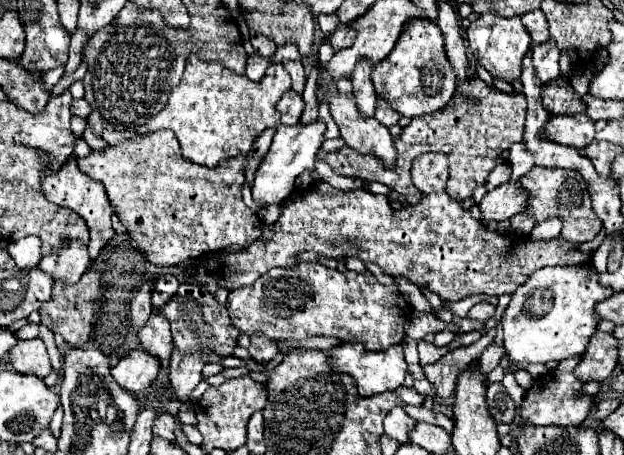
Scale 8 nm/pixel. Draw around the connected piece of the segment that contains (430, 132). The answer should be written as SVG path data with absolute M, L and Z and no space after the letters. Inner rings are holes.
M470 75L468 83L456 89L452 103L448 103L448 107L432 115L420 115L412 119L412 123L404 127L402 135L396 137L398 161L394 171L386 171L386 167L378 159L372 159L372 155L356 155L356 151L352 151L350 147L342 147L338 153L330 155L318 151L318 157L328 161L332 169L340 175L358 177L366 181L380 181L398 191L400 195L404 195L410 205L416 205L422 199L422 191L418 191L412 183L410 175L412 161L422 153L444 153L448 157L448 169L450 169L448 195L456 201L462 201L468 199L478 185L486 183L486 177L494 165L508 161L510 145L522 139L524 119L526 119L526 101L522 93L506 95L498 89L488 87L478 75Z

